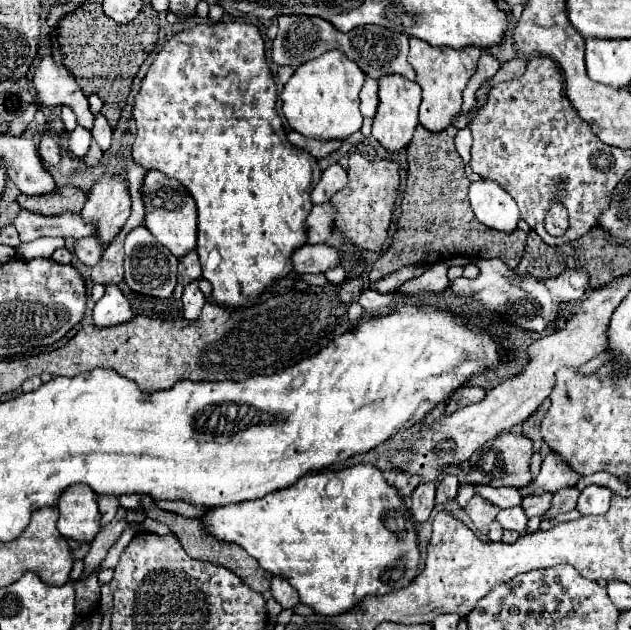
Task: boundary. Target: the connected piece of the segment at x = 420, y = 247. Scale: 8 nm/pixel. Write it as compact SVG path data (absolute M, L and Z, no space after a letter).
M417 126L415 136L407 148L407 180L401 198L401 214L397 220L397 232L393 234L391 246L377 258L369 272L369 280L375 282L403 266L409 264L437 264L445 262L453 254L463 254L469 258L499 258L509 268L517 268L525 252L527 234L515 230L513 234L493 232L485 228L475 218L467 188L469 180L465 176L465 164L455 148L457 128L449 126L443 132L427 132Z

